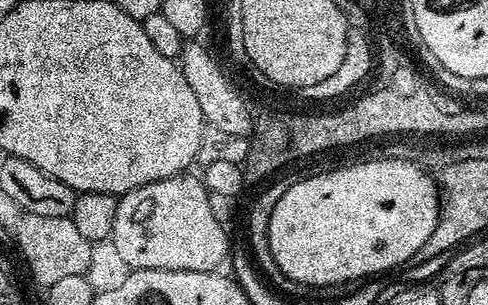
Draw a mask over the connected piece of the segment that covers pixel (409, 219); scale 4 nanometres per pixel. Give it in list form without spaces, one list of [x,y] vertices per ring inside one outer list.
[[[402,158],[374,159],[371,162],[352,164],[351,167],[340,168],[339,170],[326,171],[323,174],[314,174],[311,178],[300,180],[287,189],[284,196],[277,201],[272,210],[271,223],[268,224],[268,244],[271,245],[272,256],[275,257],[275,264],[282,270],[287,279],[299,282],[302,286],[338,286],[341,282],[354,282],[369,279],[371,276],[382,276],[385,270],[393,266],[402,266],[409,263],[420,248],[432,236],[432,232],[438,223],[440,213],[440,186],[421,170],[422,166],[417,161],[410,161]]]

